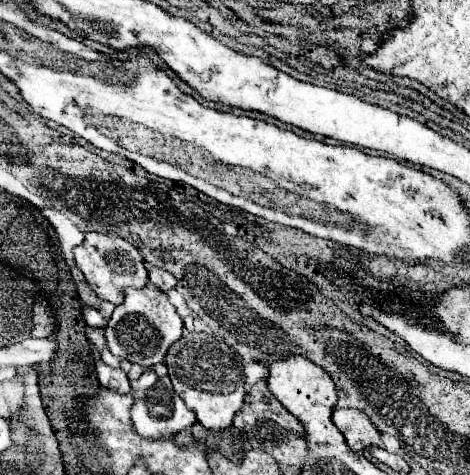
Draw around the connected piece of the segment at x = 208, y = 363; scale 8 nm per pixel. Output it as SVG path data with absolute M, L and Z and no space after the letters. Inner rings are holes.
M190 332L170 346L164 362L168 366L168 376L174 384L174 392L196 414L196 420L204 428L224 430L232 426L234 414L244 404L246 380L242 372L242 362L230 346L218 342L210 334Z

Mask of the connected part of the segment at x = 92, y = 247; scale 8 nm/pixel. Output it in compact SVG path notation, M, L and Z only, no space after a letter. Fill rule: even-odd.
M88 232L84 242L74 248L74 260L76 260L76 266L82 270L90 288L96 292L96 296L116 306L124 302L124 288L130 288L130 286L144 288L148 284L144 256L140 254L138 248L134 248L130 242L126 242L120 236Z

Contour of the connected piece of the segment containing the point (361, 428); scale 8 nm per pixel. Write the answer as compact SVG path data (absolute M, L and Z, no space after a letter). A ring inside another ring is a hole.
M334 410L332 422L344 434L348 446L354 452L362 452L370 446L382 446L378 428L360 410Z

